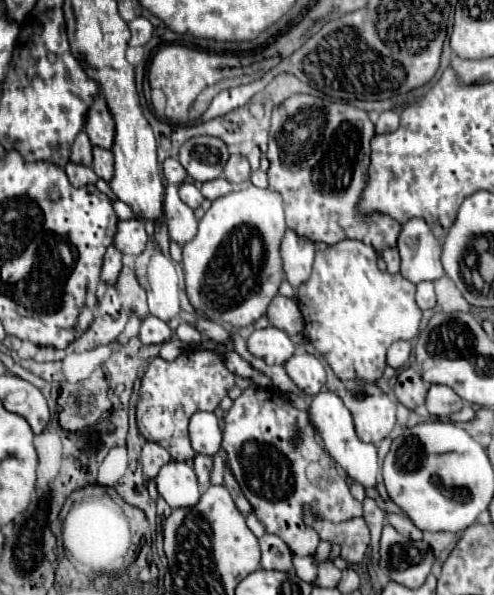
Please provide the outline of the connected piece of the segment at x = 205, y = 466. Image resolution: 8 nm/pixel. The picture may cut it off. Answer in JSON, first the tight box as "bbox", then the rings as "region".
{"bbox":[193,454,213,484],"region":[[[197,454],[193,460],[193,468],[195,468],[195,474],[199,478],[199,484],[207,484],[211,478],[211,470],[213,470],[213,458]]]}

